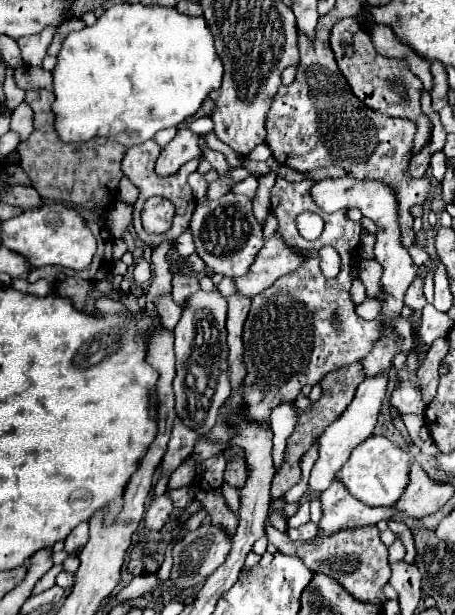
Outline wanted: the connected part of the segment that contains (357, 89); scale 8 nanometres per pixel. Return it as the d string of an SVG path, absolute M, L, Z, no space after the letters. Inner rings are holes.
M353 17L343 19L343 21L339 21L333 27L333 31L331 31L331 47L333 47L335 59L337 59L339 71L347 79L353 95L365 107L369 107L373 111L379 111L379 113L387 113L389 117L405 117L405 119L409 119L409 121L413 121L417 125L417 133L415 133L415 141L413 141L413 155L417 155L425 145L431 143L433 125L431 125L429 117L423 115L423 111L421 111L423 83L421 83L421 79L417 75L411 73L411 69L407 67L405 61L401 61L401 59L389 59L389 57L379 55L375 51L373 43L371 43L371 35L367 31L363 31L363 27ZM345 43L353 45L353 55L351 57L345 55L345 49L343 49ZM387 79L395 79L399 83L405 83L405 87L407 87L405 97L401 97L393 87L389 87Z

